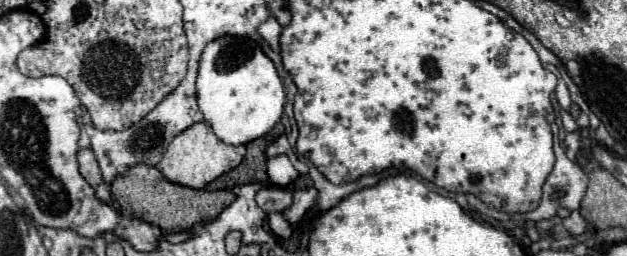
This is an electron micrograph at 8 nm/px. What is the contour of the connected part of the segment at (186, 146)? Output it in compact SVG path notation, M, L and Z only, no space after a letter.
M206 122L192 124L184 132L180 132L166 148L162 162L158 164L158 170L164 174L166 180L174 184L182 184L188 188L204 188L224 172L236 168L244 158L246 148L244 146L230 146L224 144Z

